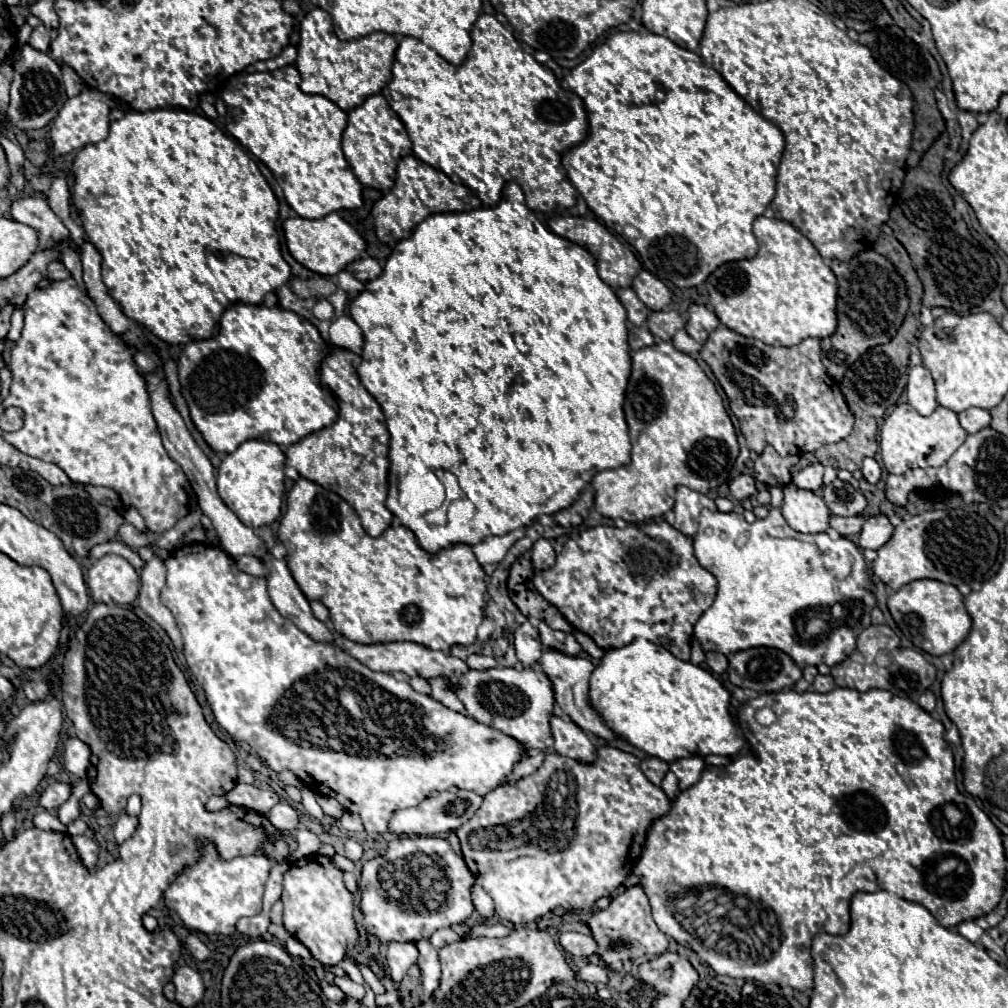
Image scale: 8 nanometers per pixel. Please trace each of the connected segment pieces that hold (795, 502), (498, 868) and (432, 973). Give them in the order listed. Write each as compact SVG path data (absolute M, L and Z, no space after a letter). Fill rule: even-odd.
M789 483L783 487L783 505L781 513L789 527L799 533L821 533L829 527L829 509L821 495L797 489L797 485Z
M609 745L597 747L597 759L593 763L581 763L557 753L547 753L543 765L533 775L523 777L513 785L499 785L485 797L503 799L483 799L483 805L477 809L477 813L457 829L457 837L461 841L463 859L469 871L475 875L475 881L495 901L497 915L513 925L527 925L547 915L555 907L591 913L593 903L599 897L611 895L631 873L643 839L637 837L637 833L645 833L653 819L669 811L667 795L643 775L639 769L639 759L633 753L625 753ZM545 815L563 815L565 829L545 829ZM501 843L517 843L517 847L499 849Z
M421 941L417 943L419 947L419 961L417 967L421 969L421 983L423 983L423 993L425 997L433 997L433 991L439 987L439 979L441 979L441 967L439 967L439 957L437 951L431 947L429 941Z

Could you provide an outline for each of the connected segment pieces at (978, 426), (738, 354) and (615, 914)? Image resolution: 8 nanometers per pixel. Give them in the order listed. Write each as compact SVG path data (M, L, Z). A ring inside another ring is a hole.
M969 407L969 409L961 411L957 417L959 417L961 427L963 427L967 433L977 433L977 431L989 427L989 423L991 423L989 411L977 409L977 407Z
M719 325L705 345L701 347L699 355L711 367L713 375L717 377L719 385L723 387L729 407L733 415L741 423L741 433L745 435L747 447L755 453L761 453L765 443L773 445L781 457L785 455L799 455L807 451L815 451L823 445L837 443L845 439L853 429L853 413L845 403L837 383L827 375L821 363L821 343L819 339L805 339L793 347L771 347L757 339L743 337L731 331L725 325Z
M635 885L625 893L617 895L605 911L595 911L589 917L587 927L597 943L597 955L601 963L611 971L619 971L625 961L633 961L637 957L661 955L667 951L669 945L669 937L659 931L659 927L651 917L649 899L645 891L641 891L641 885Z

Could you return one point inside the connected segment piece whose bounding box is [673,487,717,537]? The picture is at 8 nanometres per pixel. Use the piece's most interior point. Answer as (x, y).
(688, 503)

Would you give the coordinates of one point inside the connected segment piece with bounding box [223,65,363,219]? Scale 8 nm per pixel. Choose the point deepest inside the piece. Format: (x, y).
(298, 136)

